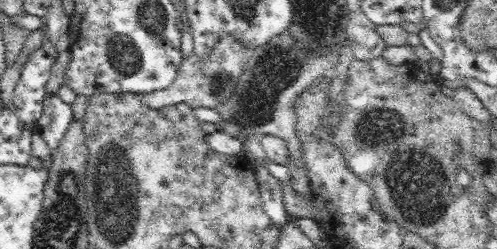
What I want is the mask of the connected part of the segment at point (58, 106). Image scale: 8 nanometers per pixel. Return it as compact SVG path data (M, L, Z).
M47 93L41 116L35 123L35 130L45 140L47 146L54 151L67 132L71 120L73 120L71 105L65 103L58 94Z

